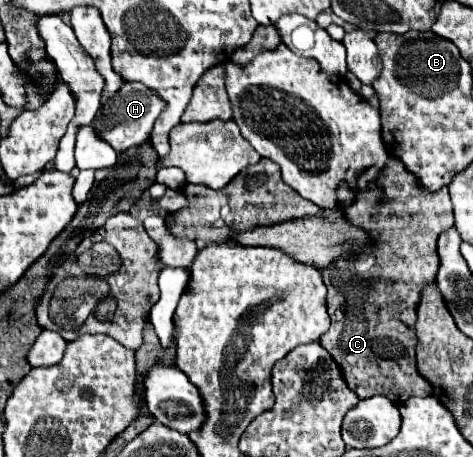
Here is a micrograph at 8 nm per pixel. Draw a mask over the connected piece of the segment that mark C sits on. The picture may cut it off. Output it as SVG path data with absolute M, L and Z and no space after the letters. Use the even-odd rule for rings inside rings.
M390 158L376 184L372 184L368 192L360 192L344 214L348 222L372 234L370 238L374 238L378 246L320 270L330 294L326 302L330 308L338 308L328 310L332 326L322 334L320 344L334 362L342 366L342 376L358 398L382 394L402 406L412 396L430 396L430 382L416 370L414 322L420 290L432 284L438 272L436 240L454 224L448 188L424 192L414 174L410 174L398 158ZM370 254L376 258L376 264L370 276L360 280L350 264Z

